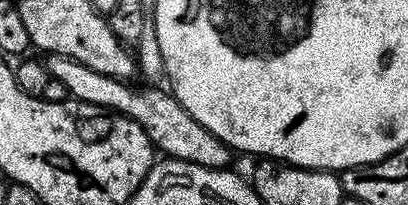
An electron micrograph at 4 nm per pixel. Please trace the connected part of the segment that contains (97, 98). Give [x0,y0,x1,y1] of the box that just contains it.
[45,54,233,171]

